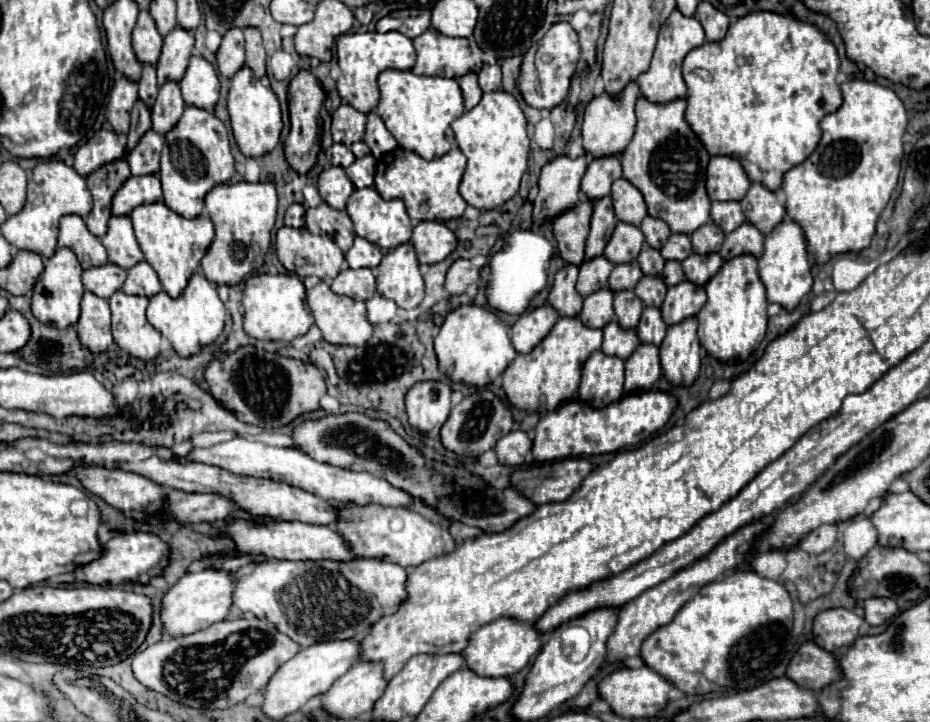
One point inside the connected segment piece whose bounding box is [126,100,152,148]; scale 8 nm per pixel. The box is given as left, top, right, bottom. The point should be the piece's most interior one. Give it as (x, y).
(141, 121)

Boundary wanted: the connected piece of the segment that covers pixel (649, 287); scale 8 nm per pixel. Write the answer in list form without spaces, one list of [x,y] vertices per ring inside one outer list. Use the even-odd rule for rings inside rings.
[[[642,276],[642,280],[634,288],[634,292],[646,306],[658,306],[658,308],[662,306],[666,290],[668,288],[660,276]]]

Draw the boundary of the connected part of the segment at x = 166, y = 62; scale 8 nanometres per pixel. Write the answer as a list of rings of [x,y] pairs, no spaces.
[[[176,26],[164,36],[162,54],[156,64],[160,86],[166,80],[180,80],[184,76],[188,60],[192,56],[192,48],[194,48],[194,34],[190,30],[184,30],[182,26]]]

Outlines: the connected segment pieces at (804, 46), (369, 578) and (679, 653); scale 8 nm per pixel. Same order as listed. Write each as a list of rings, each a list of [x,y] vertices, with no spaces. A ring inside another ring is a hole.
[[[748,12],[730,24],[722,40],[704,42],[684,58],[682,76],[688,86],[686,120],[710,156],[734,156],[746,168],[750,180],[778,190],[782,176],[814,152],[822,136],[820,120],[840,108],[842,92],[836,82],[838,70],[840,58],[834,44],[814,24],[802,22],[794,14]]]
[[[354,558],[346,562],[268,560],[258,564],[250,576],[238,578],[238,586],[234,590],[234,606],[242,612],[252,612],[258,618],[264,616],[282,634],[290,636],[302,648],[308,648],[316,642],[326,642],[326,640],[348,640],[348,638],[362,640],[370,632],[374,622],[378,622],[382,616],[394,614],[406,602],[406,596],[408,596],[406,580],[408,580],[408,570],[384,558]]]
[[[734,572],[722,580],[706,584],[678,610],[670,624],[652,632],[642,642],[640,656],[648,668],[658,672],[684,694],[710,694],[716,690],[742,692],[746,688],[756,688],[758,682],[776,678],[776,668],[792,648],[794,610],[790,614],[790,606],[790,594],[780,582],[760,578],[754,572]]]

